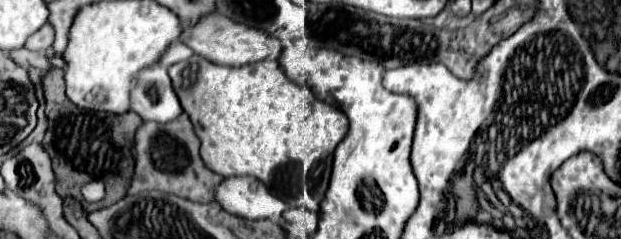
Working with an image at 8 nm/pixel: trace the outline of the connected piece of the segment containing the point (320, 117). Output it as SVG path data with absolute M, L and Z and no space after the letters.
M192 55L190 59L172 65L168 73L180 105L188 113L194 125L194 133L200 139L200 157L208 169L220 173L222 177L252 175L262 181L272 195L286 201L288 205L294 205L298 197L300 205L304 207L310 207L308 203L302 203L304 199L316 203L322 201L330 181L334 147L348 131L348 117L340 109L316 99L308 85L300 85L288 79L278 61L270 59L242 67L222 67L206 61L200 55Z

